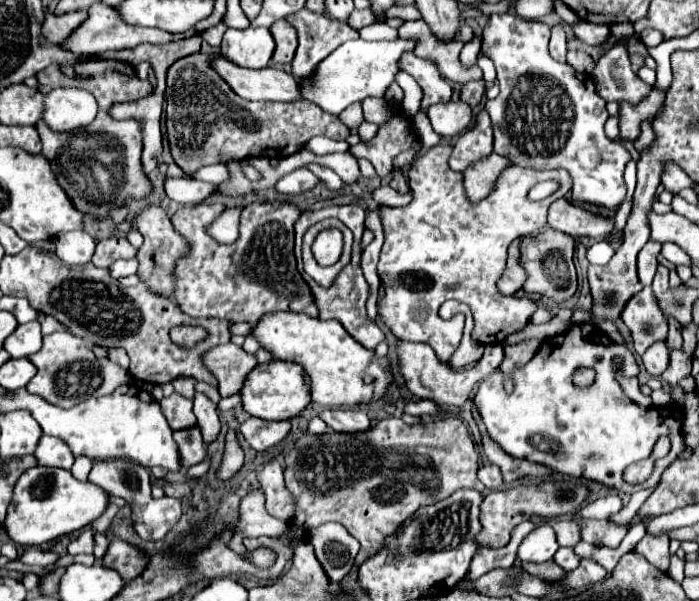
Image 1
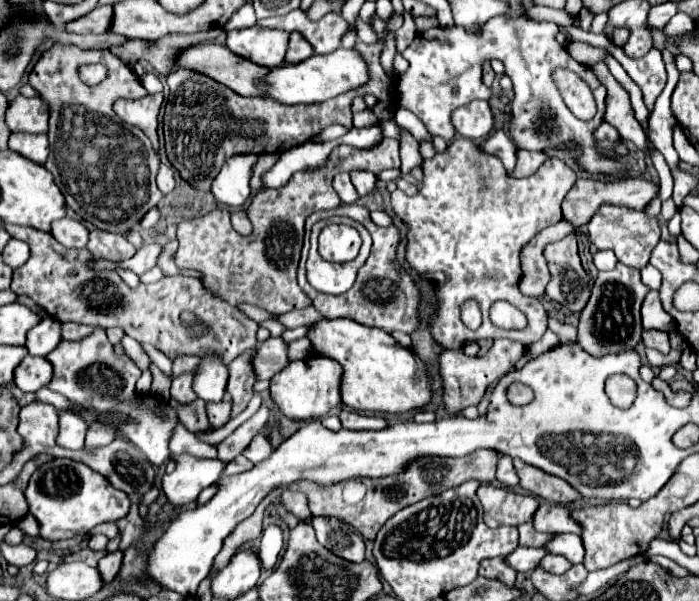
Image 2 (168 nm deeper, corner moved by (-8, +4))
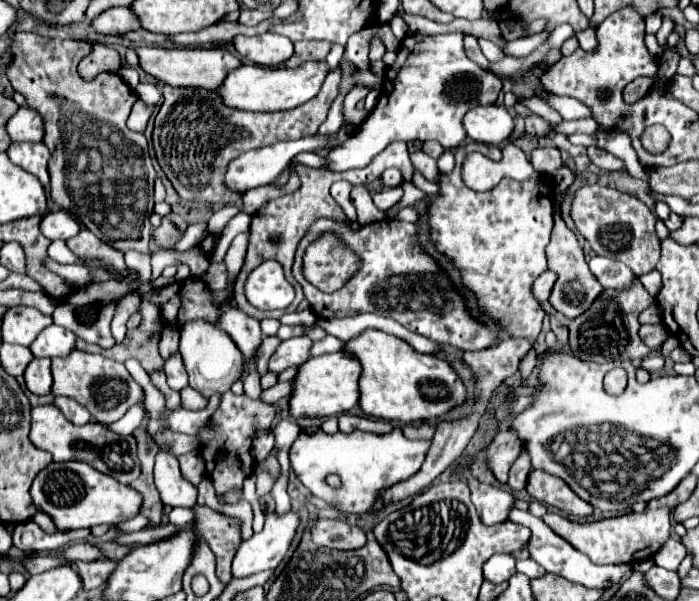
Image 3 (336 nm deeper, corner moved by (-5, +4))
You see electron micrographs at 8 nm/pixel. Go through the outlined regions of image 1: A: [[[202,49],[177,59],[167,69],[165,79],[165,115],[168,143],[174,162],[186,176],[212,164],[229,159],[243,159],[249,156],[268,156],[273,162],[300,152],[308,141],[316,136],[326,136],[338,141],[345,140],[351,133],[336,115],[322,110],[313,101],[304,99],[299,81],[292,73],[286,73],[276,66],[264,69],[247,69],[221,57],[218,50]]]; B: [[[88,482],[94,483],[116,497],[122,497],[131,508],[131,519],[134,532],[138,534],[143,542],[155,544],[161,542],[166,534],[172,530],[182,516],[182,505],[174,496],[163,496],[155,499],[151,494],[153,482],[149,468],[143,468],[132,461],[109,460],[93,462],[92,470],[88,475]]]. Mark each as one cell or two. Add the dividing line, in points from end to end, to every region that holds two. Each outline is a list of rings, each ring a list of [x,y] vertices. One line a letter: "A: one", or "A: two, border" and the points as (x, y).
A: two, border (220, 56), (212, 62), (213, 68), (243, 98), (255, 101), (281, 102), (303, 99)
B: one

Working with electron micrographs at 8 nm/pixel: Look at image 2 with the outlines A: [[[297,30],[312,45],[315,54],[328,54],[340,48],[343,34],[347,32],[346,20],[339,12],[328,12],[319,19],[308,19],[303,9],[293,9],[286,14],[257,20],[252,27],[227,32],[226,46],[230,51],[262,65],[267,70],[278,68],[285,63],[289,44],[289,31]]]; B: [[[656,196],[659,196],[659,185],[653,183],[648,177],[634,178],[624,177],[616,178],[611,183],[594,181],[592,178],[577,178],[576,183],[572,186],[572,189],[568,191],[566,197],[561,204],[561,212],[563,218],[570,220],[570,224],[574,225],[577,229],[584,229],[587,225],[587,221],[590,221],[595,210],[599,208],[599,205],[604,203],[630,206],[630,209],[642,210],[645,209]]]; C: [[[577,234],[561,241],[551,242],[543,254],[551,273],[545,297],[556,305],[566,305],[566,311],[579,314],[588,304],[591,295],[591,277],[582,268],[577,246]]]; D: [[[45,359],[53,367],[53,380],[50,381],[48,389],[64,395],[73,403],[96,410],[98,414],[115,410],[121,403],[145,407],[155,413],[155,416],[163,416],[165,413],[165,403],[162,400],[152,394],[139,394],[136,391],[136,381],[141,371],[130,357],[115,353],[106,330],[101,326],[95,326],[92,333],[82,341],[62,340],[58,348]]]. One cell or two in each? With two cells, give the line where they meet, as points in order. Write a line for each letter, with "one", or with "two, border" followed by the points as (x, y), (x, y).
A: two, border (256, 24), (262, 27), (285, 28), (288, 31)
B: one
C: one
D: one

